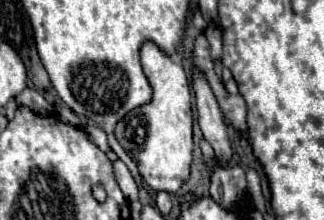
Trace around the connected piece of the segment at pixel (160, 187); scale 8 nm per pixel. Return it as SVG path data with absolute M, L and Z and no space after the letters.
M153 41L141 47L143 71L153 87L153 99L129 111L115 127L115 137L121 147L137 161L143 181L155 191L177 193L185 179L189 179L191 153L193 153L193 115L191 115L191 89L183 67L173 61Z

